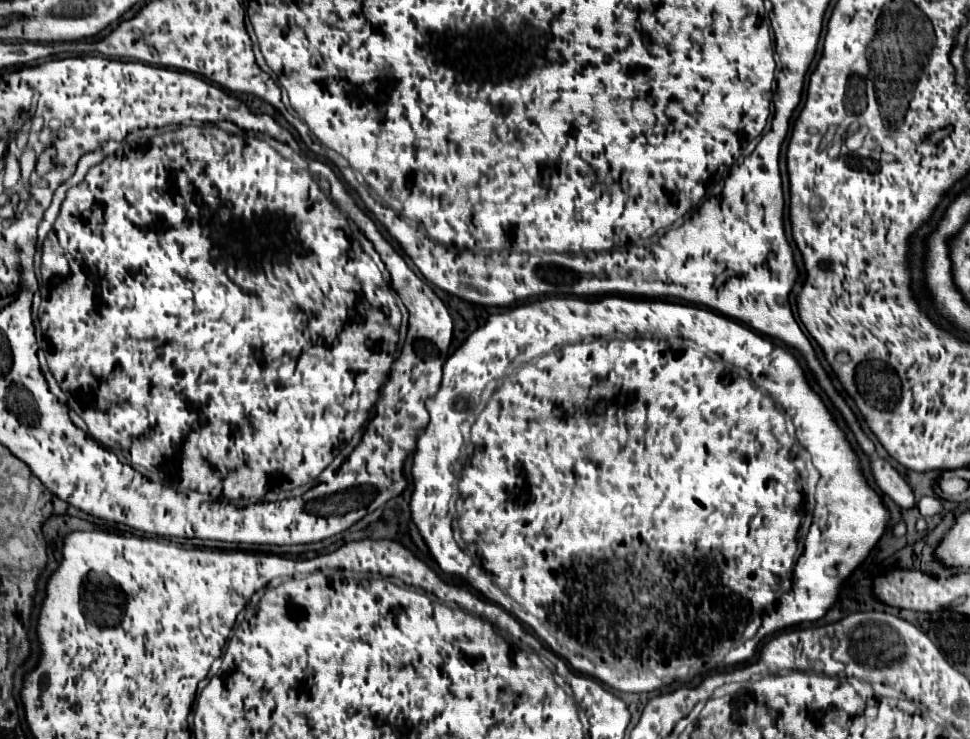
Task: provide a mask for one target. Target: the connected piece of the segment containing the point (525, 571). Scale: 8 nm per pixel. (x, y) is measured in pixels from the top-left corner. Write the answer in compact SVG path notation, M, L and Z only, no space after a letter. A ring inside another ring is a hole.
M609 294L609 295L605 295L605 296L604 296L604 297L603 297L603 298L602 298L602 297L601 297L601 298L600 298L600 300L596 300L596 302L588 302L588 300L582 300L582 298L577 298L577 297L571 297L571 296L567 296L567 297L565 297L565 296L558 296L558 298L557 298L557 297L550 297L550 298L549 298L549 297L546 297L546 298L544 298L544 299L541 299L541 300L535 300L535 301L532 301L532 302L524 302L524 304L516 304L516 306L512 306L512 310L508 310L508 312L500 312L500 314L492 314L492 316L488 316L488 320L486 320L486 324L484 324L484 326L482 326L482 328L478 328L478 330L476 330L476 332L472 332L472 334L470 334L470 336L468 336L468 338L466 338L466 340L464 340L464 342L462 342L462 346L460 346L460 348L458 348L458 350L454 350L454 354L452 354L452 356L448 356L448 360L446 360L446 364L444 364L444 378L442 378L442 384L440 384L440 390L438 390L438 392L436 392L436 394L434 394L434 396L432 396L432 398L428 398L428 400L426 400L426 410L428 410L428 412L430 412L430 422L428 422L428 426L426 426L426 428L424 428L424 430L422 430L422 432L420 432L420 434L418 434L418 438L416 438L416 452L414 452L414 460L412 460L412 468L410 468L410 472L412 472L412 480L414 480L414 492L412 492L412 497L411 497L411 502L410 502L410 510L411 510L411 520L412 520L412 521L413 521L413 523L414 523L414 524L415 524L415 525L416 525L416 526L417 526L417 528L418 528L418 532L420 532L420 536L422 536L422 540L424 540L424 542L426 542L426 546L428 546L428 550L430 550L430 554L432 554L432 558L434 558L434 560L436 560L436 562L438 562L438 566L440 566L440 570L442 570L442 572L444 572L444 574L446 574L446 576L458 576L458 578L460 578L460 580L464 580L464 582L466 582L466 584L470 584L470 586L472 586L472 588L478 588L478 592L480 592L480 594L482 594L482 596L484 596L484 598L486 598L486 600L490 600L490 602L494 602L494 604L498 604L498 606L502 606L502 608L504 608L504 610L506 610L506 612L510 612L510 614L512 614L512 616L516 616L516 618L518 618L518 620L520 620L520 622L522 622L522 624L526 624L526 626L528 626L528 628L530 628L530 630L532 630L532 632L534 632L534 634L536 634L536 636L538 636L538 638L540 638L540 640L544 640L544 642L546 642L546 644L548 644L548 646L550 646L550 650L552 650L552 652L554 652L554 654L558 654L558 656L560 656L560 658L564 658L564 660L566 660L566 662L568 662L568 664L570 664L570 666L572 666L572 670L576 670L576 672L580 672L580 674L588 674L588 676L594 676L594 678L596 678L596 680L600 680L600 682L604 682L604 684L606 684L606 686L610 686L610 688L614 688L614 690L618 690L618 692L634 692L634 694L640 694L640 692L656 692L656 690L660 690L660 688L664 688L664 686L670 686L670 684L672 684L672 682L680 682L680 684L686 684L686 682L690 682L690 680L692 680L692 678L696 678L696 676L698 676L698 674L708 674L708 672L712 672L712 670L716 670L716 668L724 668L724 666L728 666L728 658L730 658L730 654L732 654L732 652L734 652L734 650L736 650L736 652L738 652L738 664L740 664L740 662L746 662L746 660L750 660L750 658L752 658L752 656L754 656L754 650L756 650L756 648L758 648L758 644L760 644L760 642L762 642L762 640L764 640L764 638L766 638L766 636L768 636L768 634L774 634L774 632L778 632L778 630L782 630L782 628L790 628L790 626L798 626L798 624L802 624L802 622L816 622L816 620L820 620L820 618L824 618L824 616L826 616L826 612L828 612L828 610L830 610L830 608L832 608L832 606L834 606L834 604L836 604L836 602L838 602L838 596L840 596L840 590L842 590L842 584L844 584L844 582L846 582L846 578L850 578L850 576L852 576L852 572L854 572L854 570L856 570L856 568L858 568L858 566L862 566L862 564L864 564L864 562L866 562L866 558L868 558L868 554L870 554L870 552L872 552L872 550L874 550L874 548L876 548L876 544L878 544L878 542L880 542L880 538L882 538L882 536L884 536L884 534L886 534L886 532L888 532L888 528L890 528L890 512L888 512L888 508L886 508L886 506L884 506L884 504L882 504L882 498L880 498L880 494L878 494L878 492L876 492L876 490L874 490L874 488L872 488L872 486L870 486L870 484L868 484L868 480L866 480L866 476L864 476L864 472L862 472L862 468L860 468L860 460L858 460L858 454L856 454L856 450L854 450L854 448L852 448L852 444L850 444L850 442L848 442L848 438L846 438L846 434L844 434L844 430L842 430L842 428L840 428L840 426L838 426L838 424L836 424L836 418L834 418L834 416L832 416L832 412L830 412L830 410L828 410L828 408L826 408L826 404L824 404L824 402L822 402L822 398L820 398L820 396L818 396L818 394L816 394L816 390L812 390L812 386L810 386L810 384L808 384L808 382L806 382L806 372L804 372L804 370L802 370L802 366L800 366L800 364L798 364L798 360L796 360L796 358L794 358L794 354L792 354L792 352L788 352L788 350L786 350L786 348L780 348L780 346L774 346L774 344L772 344L772 342L770 342L770 340L768 340L768 338L766 338L766 336L760 336L760 334L756 334L756 332L754 332L754 330L752 330L752 328L748 328L748 326L744 326L744 324L740 324L740 322L736 322L736 320L730 320L730 318L726 318L726 316L722 316L722 314L716 314L716 312L710 312L710 310L706 310L706 308L700 308L700 306L692 306L692 304L680 304L680 302L664 302L664 300L652 300L652 299L648 299L648 298L645 298L645 299L643 299L643 298L640 298L640 299L632 299L632 298L626 298L626 296L623 296L623 295L619 295L619 294L611 294L611 295L610 295L610 294ZM457 460L459 460L459 476L454 476L454 473L453 473L453 470L452 470L452 466L453 466L453 465L454 465L454 464L455 464L455 463L456 463L456 462L457 462ZM790 578L792 578L792 588L790 588L790 592L786 592L786 594L784 594L784 590L782 590L782 586L784 586L784 582L786 582L786 580L790 580ZM770 594L780 594L780 596L782 596L782 594L784 594L784 596L782 596L782 598L778 598L778 602L774 602L774 604L776 604L776 608L774 608L774 612L770 612L770 614L768 614L768 616L764 616L764 618L762 618L762 626L760 626L760 630L758 630L758 632L756 632L756 636L754 636L754 638L750 638L750 640L744 640L744 642L742 642L742 644L736 644L736 640L734 640L734 638L736 638L736 636L738 636L738 634L740 634L740 632L742 632L742 630L744 630L744 628L746 628L746 624L748 624L748 620L750 620L750 616L752 616L752 612L754 612L754 610L752 610L752 606L760 606L760 604L764 604L764 608L766 608L766 610L770 610L770 604L768 604L768 602L770 602Z

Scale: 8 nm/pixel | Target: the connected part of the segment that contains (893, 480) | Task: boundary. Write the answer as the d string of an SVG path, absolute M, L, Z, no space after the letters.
M876 456L872 460L872 474L874 474L880 490L884 494L888 494L898 506L902 506L902 508L914 506L914 492L912 492L910 484L896 472L896 468L888 460Z

